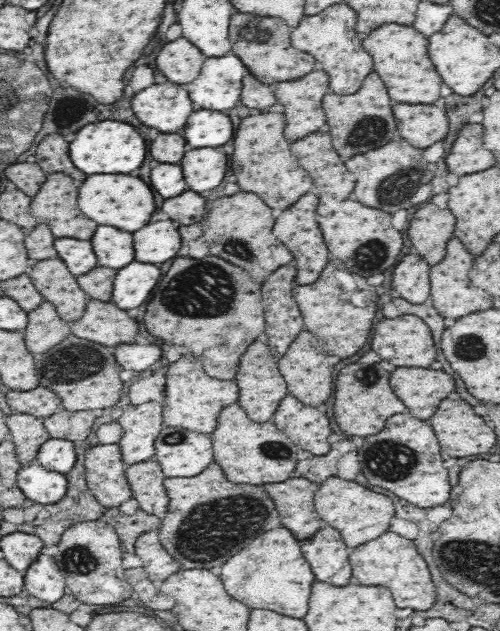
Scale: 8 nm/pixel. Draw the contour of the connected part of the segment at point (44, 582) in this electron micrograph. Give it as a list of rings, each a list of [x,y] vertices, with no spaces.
[[[43,552],[24,571],[24,592],[41,601],[55,603],[64,596],[66,578],[51,555]]]

